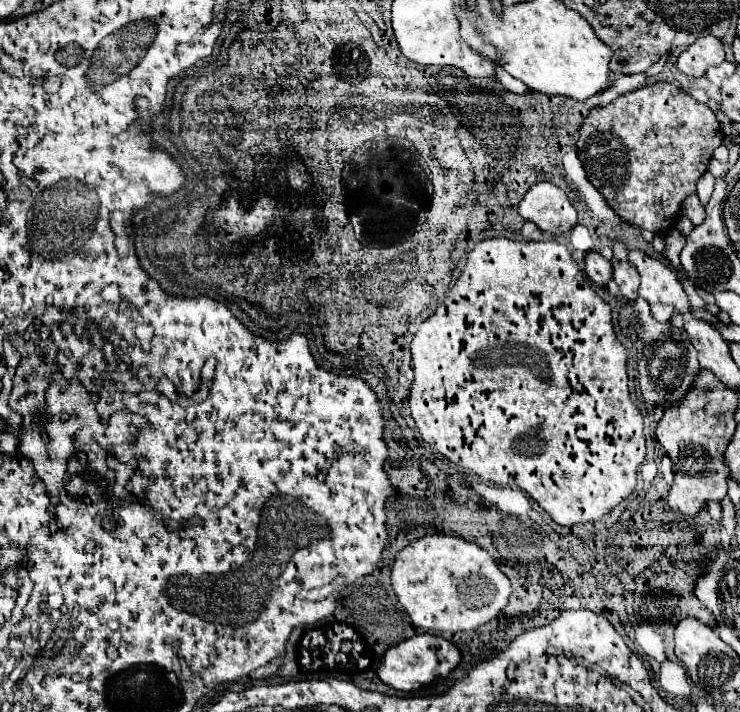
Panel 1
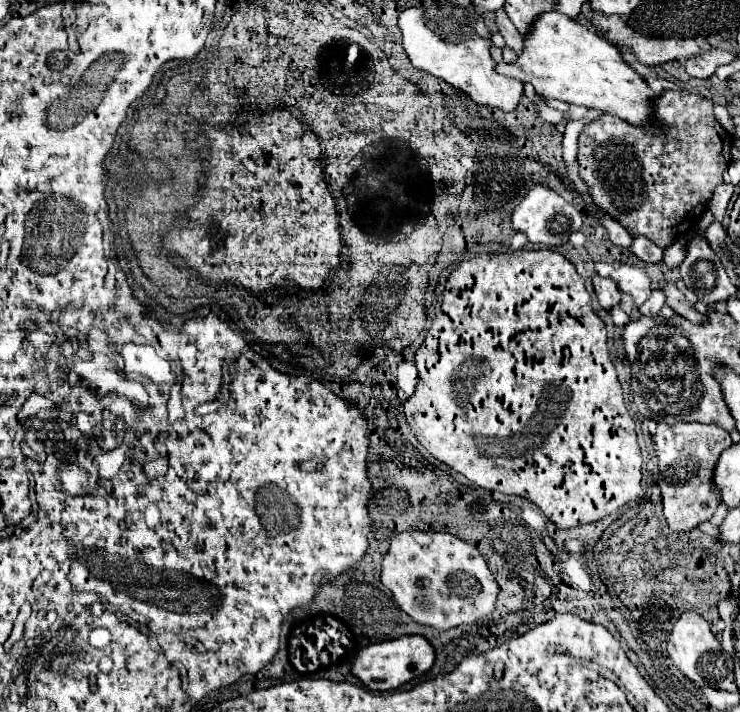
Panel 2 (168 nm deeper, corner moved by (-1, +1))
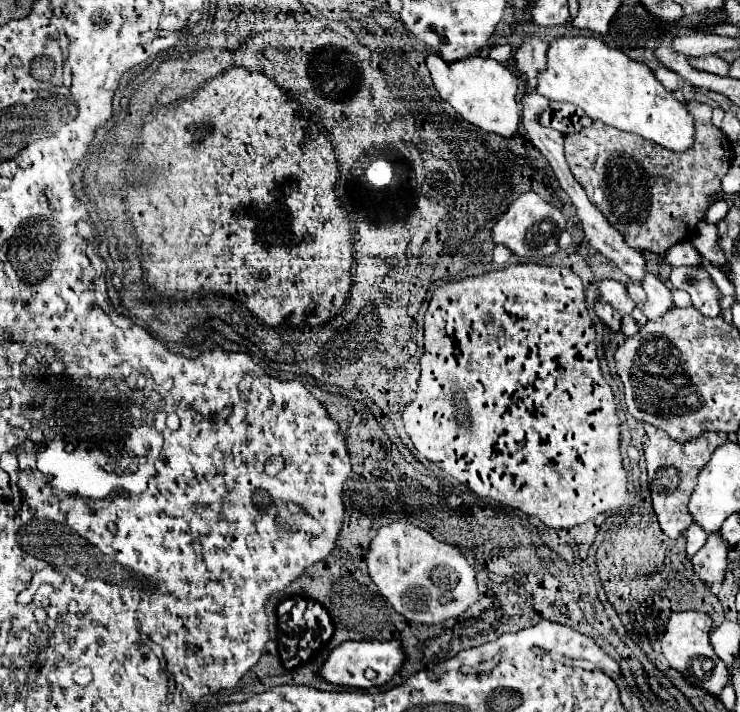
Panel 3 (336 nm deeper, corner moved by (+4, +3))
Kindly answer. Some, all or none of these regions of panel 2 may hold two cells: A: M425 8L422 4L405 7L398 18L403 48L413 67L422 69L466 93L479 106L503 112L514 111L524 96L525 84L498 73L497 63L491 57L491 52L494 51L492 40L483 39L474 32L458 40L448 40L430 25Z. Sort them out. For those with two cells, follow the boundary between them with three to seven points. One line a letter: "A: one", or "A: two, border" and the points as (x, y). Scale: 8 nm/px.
A: one

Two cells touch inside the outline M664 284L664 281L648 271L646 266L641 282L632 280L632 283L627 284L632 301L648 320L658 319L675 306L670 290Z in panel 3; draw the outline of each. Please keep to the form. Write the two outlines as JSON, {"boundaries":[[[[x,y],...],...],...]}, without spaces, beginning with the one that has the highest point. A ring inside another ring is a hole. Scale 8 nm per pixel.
{"boundaries":[[[[646,266],[644,276],[641,276],[641,284],[647,295],[647,303],[641,310],[648,320],[658,319],[673,309],[675,305],[670,290],[666,288],[664,281],[648,271]]],[[[632,280],[632,283],[627,284],[627,288],[632,301],[636,304],[636,307],[642,309],[645,303],[647,303],[647,295],[644,288],[642,288],[641,282]]]]}

